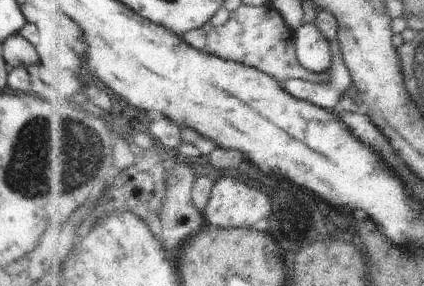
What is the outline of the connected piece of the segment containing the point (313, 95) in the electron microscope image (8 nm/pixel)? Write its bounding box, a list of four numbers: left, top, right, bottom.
[283,39,354,110]

